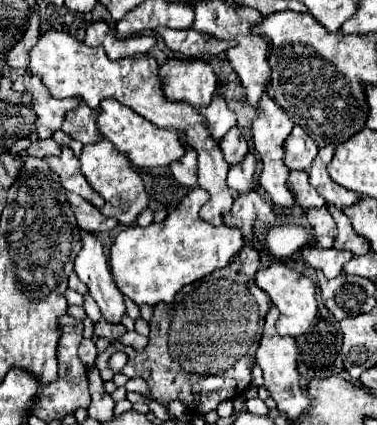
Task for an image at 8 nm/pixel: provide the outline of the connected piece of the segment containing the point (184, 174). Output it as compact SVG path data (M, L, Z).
M185 146L185 156L171 164L171 172L181 186L193 188L197 186L197 154Z

